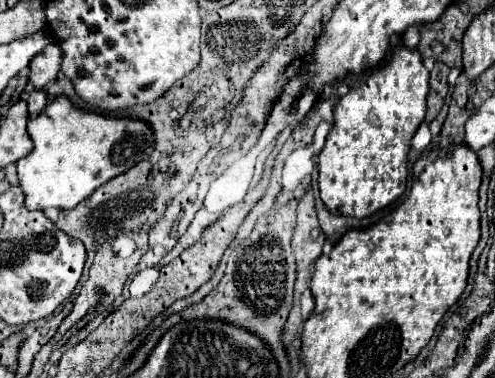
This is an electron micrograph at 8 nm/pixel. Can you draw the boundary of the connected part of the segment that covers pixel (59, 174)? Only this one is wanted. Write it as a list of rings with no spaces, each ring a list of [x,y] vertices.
[[[61,95],[27,125],[33,151],[17,161],[25,205],[29,209],[73,209],[101,185],[129,171],[153,153],[155,135],[143,119],[105,119],[75,107]]]

